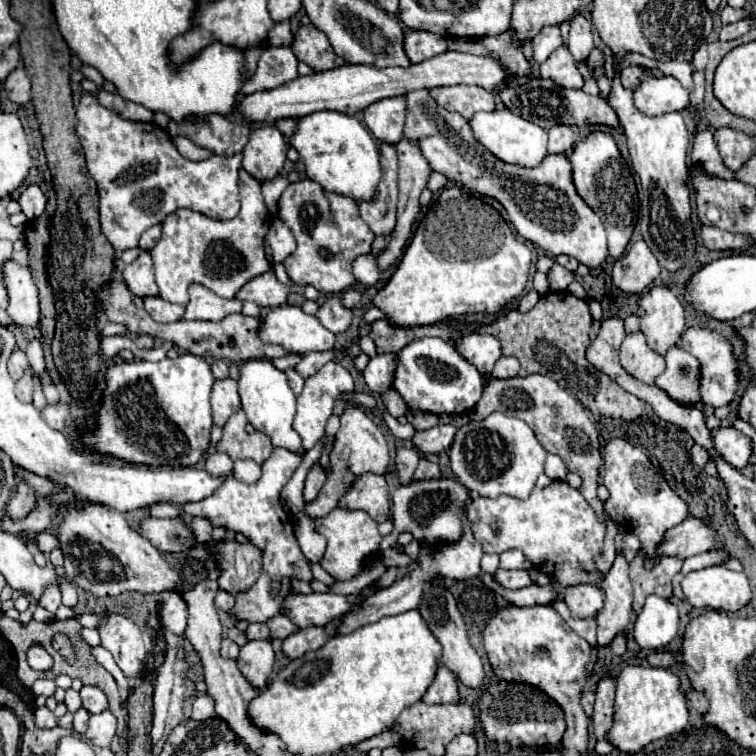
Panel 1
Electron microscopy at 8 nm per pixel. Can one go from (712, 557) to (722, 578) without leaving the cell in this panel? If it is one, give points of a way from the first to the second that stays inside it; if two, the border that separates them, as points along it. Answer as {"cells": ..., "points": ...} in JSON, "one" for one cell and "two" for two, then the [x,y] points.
{"cells":"two","points":[[683,576],[686,576],[688,573],[691,573],[692,571],[699,571],[700,569],[705,569],[706,567],[722,565]]}

